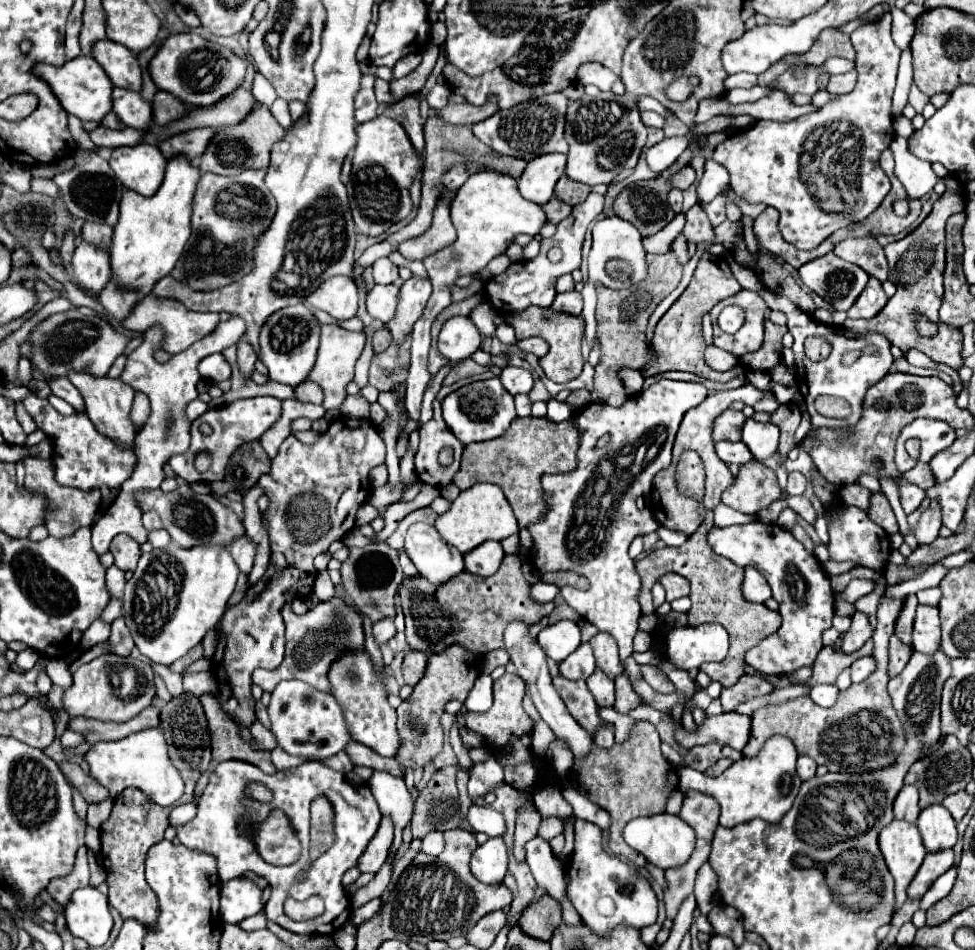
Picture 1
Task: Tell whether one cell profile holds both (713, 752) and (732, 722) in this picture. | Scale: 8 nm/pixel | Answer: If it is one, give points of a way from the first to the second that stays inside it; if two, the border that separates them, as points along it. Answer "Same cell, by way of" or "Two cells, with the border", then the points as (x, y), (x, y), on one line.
Two cells, with the border (688, 750), (699, 745), (717, 742), (733, 747), (737, 751), (742, 751)

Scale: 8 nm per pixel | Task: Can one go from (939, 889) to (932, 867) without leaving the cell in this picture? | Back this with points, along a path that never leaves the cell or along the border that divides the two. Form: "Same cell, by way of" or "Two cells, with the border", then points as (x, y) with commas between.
Two cells, with the border (920, 900), (931, 888), (931, 885), (943, 873), (946, 873), (954, 866)

